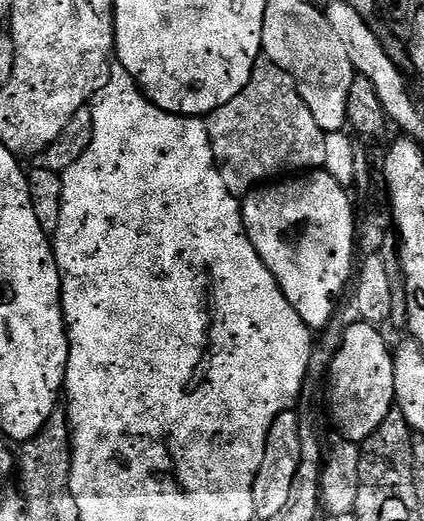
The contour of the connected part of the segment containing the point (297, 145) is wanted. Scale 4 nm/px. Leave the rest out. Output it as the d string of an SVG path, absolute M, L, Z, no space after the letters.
M260 57L253 65L253 73L249 77L245 89L241 89L241 93L237 93L237 97L233 97L233 101L221 105L210 115L206 116L205 122L215 164L221 173L221 181L225 181L225 189L229 189L229 193L233 193L236 197L248 195L256 187L266 184L268 181L275 181L280 177L295 177L300 173L318 171L325 165L325 137L327 132L321 129L321 125L317 125L317 120L314 119L313 113L309 113L309 105L305 105L305 101L301 101L301 93L297 93L297 85L293 81L293 77L289 77L289 73L285 73L285 69L281 69L281 65L273 65L273 61L269 61L265 57Z

